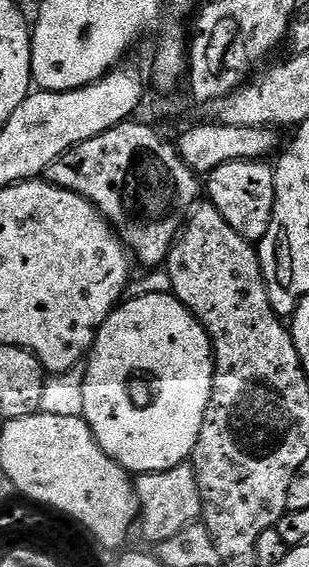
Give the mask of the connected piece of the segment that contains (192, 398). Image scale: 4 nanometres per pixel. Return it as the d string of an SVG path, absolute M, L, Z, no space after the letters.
M171 292L144 293L141 297L130 297L117 305L106 319L106 323L102 323L102 327L92 344L92 351L86 358L86 364L83 366L83 418L88 422L88 426L92 428L94 439L102 447L102 451L106 451L106 455L110 460L117 461L123 469L128 470L129 474L161 473L167 469L173 469L174 467L185 464L192 456L193 447L198 443L198 435L204 426L204 416L206 415L206 407L210 403L210 391L212 390L212 374L214 372L212 341L208 337L208 332L200 325L200 321L196 316L177 297L173 297Z

